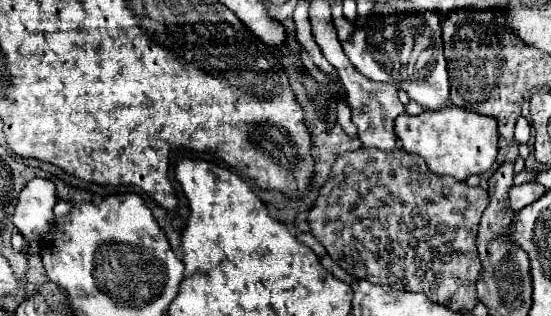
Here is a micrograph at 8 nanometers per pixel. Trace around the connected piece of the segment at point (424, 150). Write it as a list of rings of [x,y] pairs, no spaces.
[[[458,106],[422,112],[418,116],[400,114],[396,118],[396,136],[400,138],[404,150],[422,156],[434,174],[454,176],[456,180],[466,180],[470,174],[484,174],[498,154],[496,118],[480,116]]]

